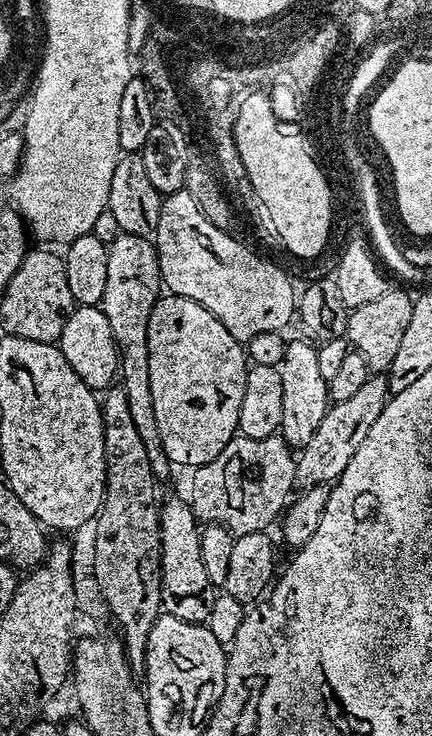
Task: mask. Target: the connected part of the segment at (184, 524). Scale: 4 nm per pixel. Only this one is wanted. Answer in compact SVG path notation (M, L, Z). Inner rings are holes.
M168 500L164 504L163 501L160 508L160 603L167 615L191 624L207 621L210 606L218 595L202 562L200 529L191 503Z

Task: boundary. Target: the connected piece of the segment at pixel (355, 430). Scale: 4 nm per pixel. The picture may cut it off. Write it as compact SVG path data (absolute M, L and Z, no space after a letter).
M372 374L358 389L358 394L346 398L346 402L332 404L326 418L322 418L318 430L314 430L310 442L306 442L306 446L299 449L296 456L295 487L303 490L319 484L331 485L339 480L342 470L346 470L350 458L354 458L354 450L358 450L358 446L362 446L362 438L366 438L366 434L370 434L370 426L374 426L374 422L378 422L378 414L382 414L389 399L387 375Z

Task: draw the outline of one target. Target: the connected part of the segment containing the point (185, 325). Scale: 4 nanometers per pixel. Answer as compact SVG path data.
M171 294L160 298L153 308L153 312L149 316L149 366L150 366L150 389L153 390L154 416L157 419L158 430L161 431L162 446L173 465L185 464L188 470L201 468L204 464L209 464L214 458L218 458L218 454L238 432L238 410L242 406L242 394L246 386L246 374L248 373L250 364L246 359L246 348L241 341L235 340L230 334L230 330L226 330L226 326L222 326L222 322L218 322L218 318L214 318L214 314L210 314L210 310L206 310L198 302L194 302L185 296L173 296Z

